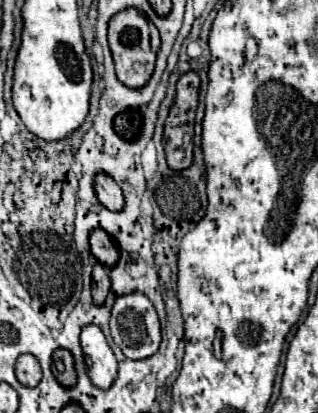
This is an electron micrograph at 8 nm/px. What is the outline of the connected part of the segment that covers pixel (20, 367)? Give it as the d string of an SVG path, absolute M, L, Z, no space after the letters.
M20 355L16 359L16 377L22 385L26 387L36 387L42 379L42 369L40 369L40 363L34 355Z

